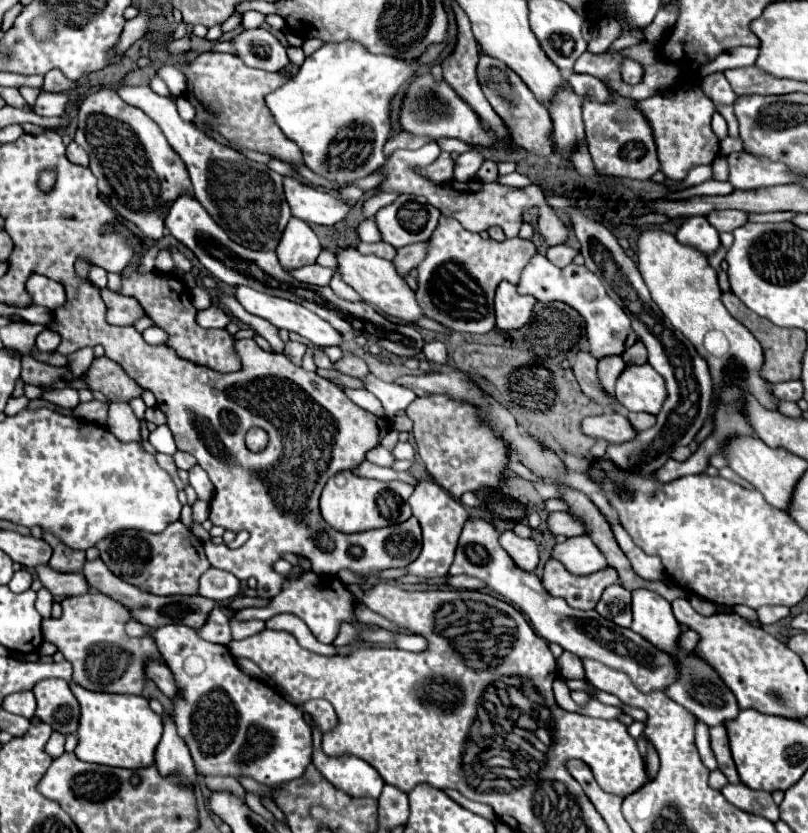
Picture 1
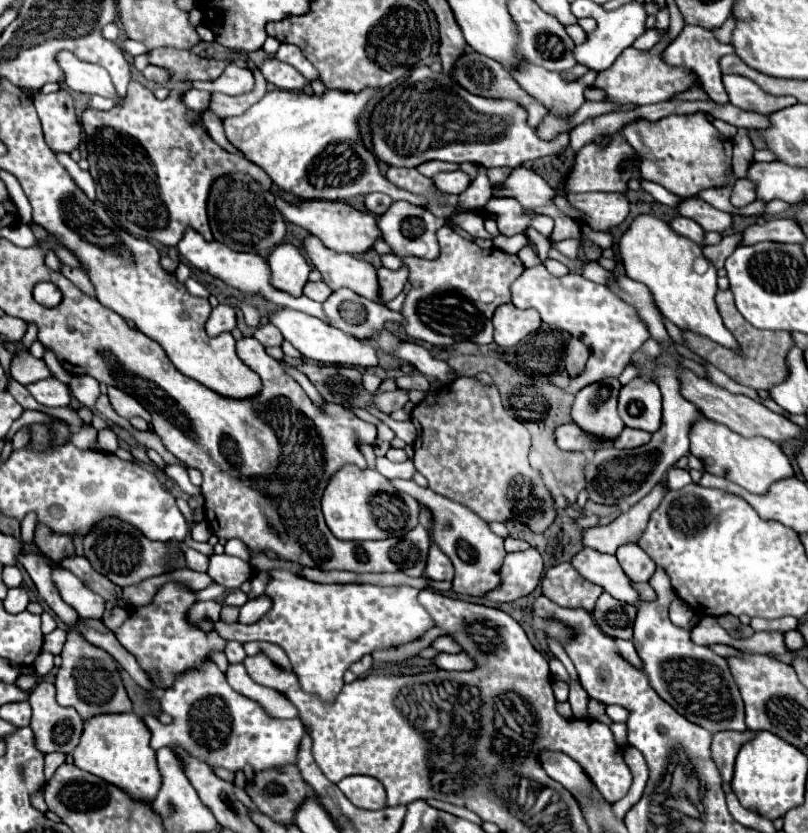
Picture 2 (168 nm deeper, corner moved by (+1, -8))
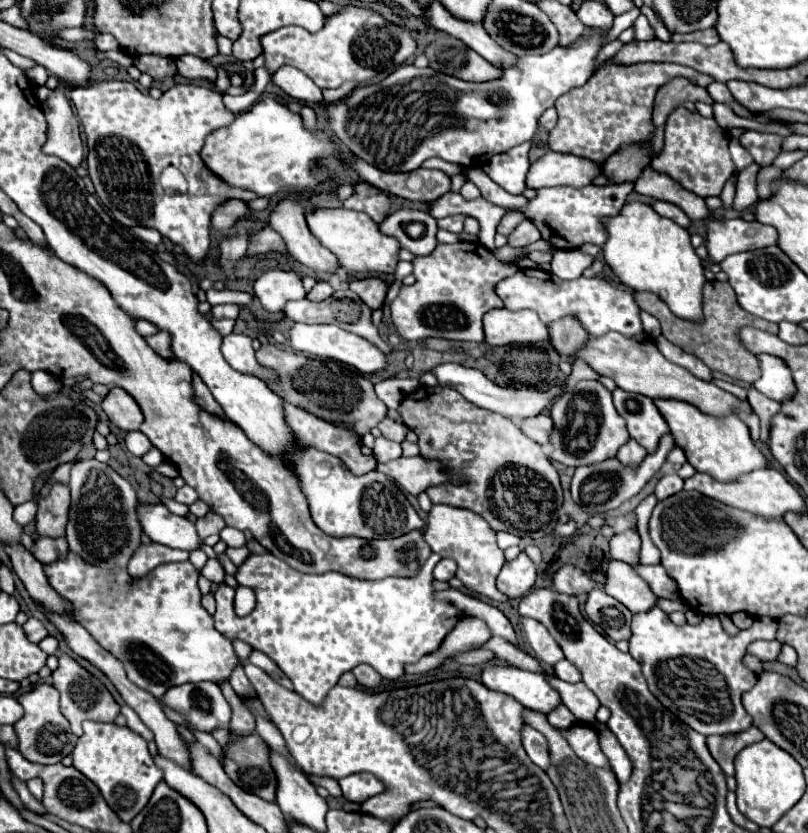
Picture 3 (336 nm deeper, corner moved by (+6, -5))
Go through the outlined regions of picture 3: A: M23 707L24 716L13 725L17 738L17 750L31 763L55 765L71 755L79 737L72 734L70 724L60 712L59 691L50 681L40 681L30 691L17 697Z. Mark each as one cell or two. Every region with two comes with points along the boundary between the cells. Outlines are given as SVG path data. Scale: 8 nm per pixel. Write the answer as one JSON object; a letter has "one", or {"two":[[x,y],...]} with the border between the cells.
{"A":"one"}

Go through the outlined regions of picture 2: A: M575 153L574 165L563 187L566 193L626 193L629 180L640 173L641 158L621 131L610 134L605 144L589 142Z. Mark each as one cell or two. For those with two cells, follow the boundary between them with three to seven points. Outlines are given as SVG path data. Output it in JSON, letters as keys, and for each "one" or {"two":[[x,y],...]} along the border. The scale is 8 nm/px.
{"A":"one"}

